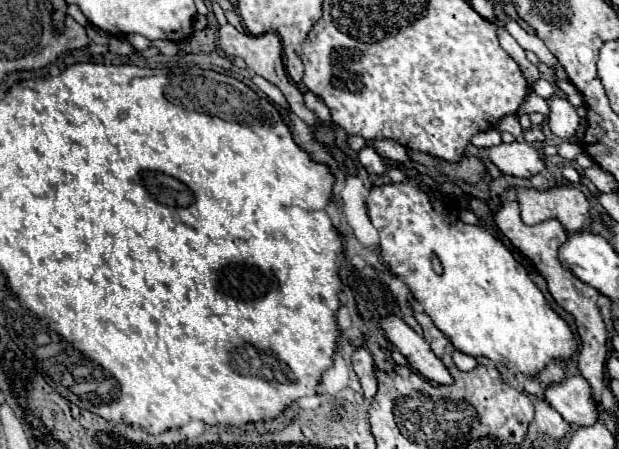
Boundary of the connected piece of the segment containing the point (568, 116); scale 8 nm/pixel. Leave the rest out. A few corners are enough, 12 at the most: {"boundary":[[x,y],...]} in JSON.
{"boundary":[[560,95],[548,97],[550,131],[574,142],[576,109]]}

